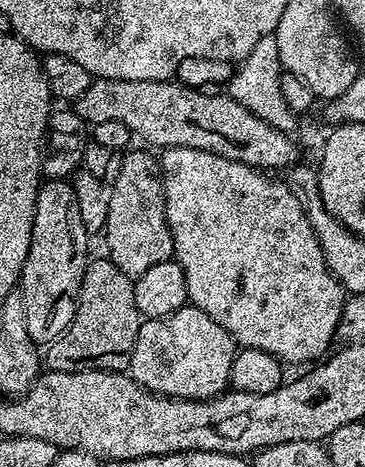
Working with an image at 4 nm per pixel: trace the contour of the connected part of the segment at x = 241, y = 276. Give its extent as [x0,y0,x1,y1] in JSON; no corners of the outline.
[160,148,348,365]

